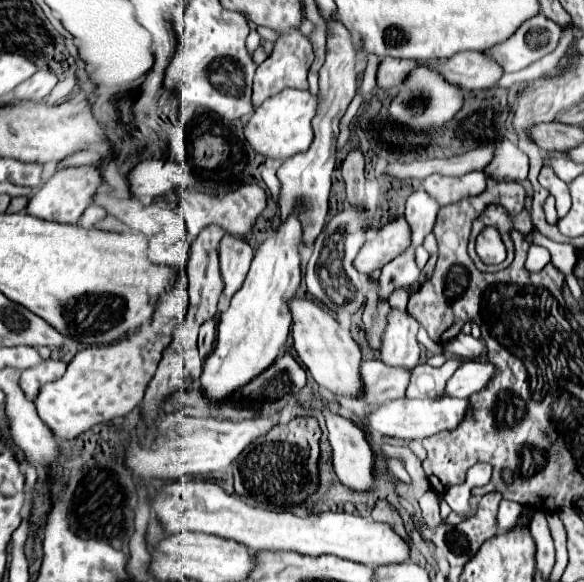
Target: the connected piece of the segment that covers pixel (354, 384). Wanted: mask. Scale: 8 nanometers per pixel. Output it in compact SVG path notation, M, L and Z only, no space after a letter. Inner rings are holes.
M294 297L292 303L288 303L290 315L292 315L292 339L294 349L300 357L300 361L306 365L314 381L334 393L344 397L356 397L362 391L360 381L360 347L350 337L350 333L320 305L316 305L308 297Z

